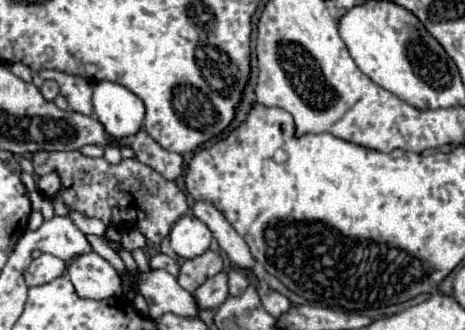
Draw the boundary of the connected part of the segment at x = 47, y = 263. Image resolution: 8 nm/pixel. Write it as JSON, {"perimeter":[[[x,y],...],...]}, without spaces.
{"perimeter":[[[41,254],[29,264],[25,272],[25,282],[27,286],[41,286],[45,282],[53,282],[65,272],[65,268],[67,268],[65,260],[59,260],[53,254]]]}

